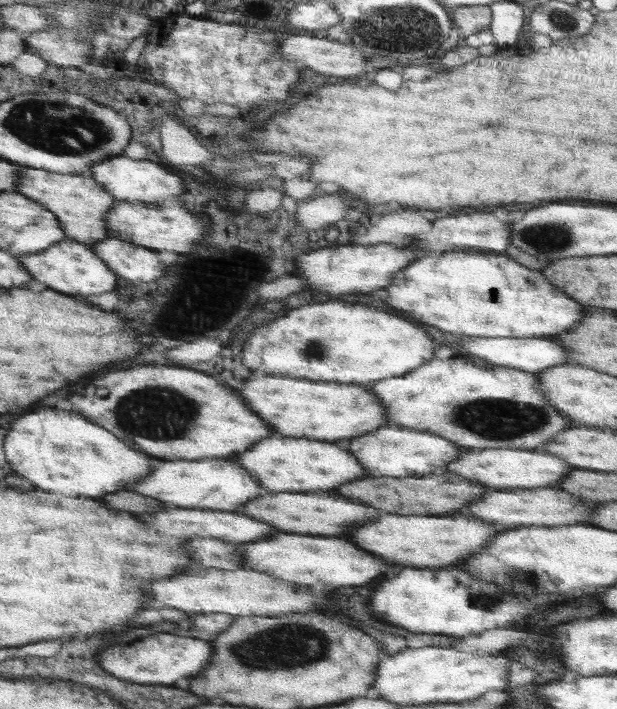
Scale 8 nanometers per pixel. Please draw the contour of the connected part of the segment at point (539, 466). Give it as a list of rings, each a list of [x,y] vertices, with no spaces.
[[[466,449],[462,455],[450,463],[444,471],[456,473],[464,479],[478,481],[492,490],[512,491],[514,489],[530,489],[552,487],[564,479],[566,474],[576,470],[576,466],[552,455],[544,449]]]

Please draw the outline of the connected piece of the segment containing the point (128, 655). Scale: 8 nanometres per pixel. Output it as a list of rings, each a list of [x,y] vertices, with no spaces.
[[[158,634],[130,646],[114,646],[102,654],[102,666],[122,678],[138,684],[176,684],[178,680],[200,674],[212,658],[212,644],[194,638],[182,638],[172,634]]]

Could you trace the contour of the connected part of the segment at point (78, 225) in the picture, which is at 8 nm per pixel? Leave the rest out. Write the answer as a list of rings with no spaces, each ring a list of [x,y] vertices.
[[[24,168],[16,192],[30,196],[57,213],[69,240],[94,246],[112,239],[108,216],[120,203],[105,184],[88,175],[66,175],[38,168]]]

